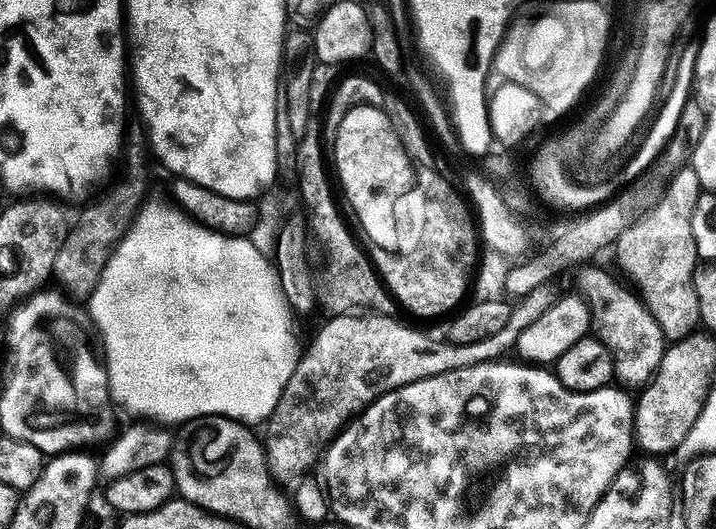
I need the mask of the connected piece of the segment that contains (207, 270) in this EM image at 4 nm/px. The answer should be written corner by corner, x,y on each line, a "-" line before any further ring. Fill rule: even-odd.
148,198
140,205
132,225
112,249
110,258
98,278
98,286
86,301
87,315
90,320
92,316
97,330
100,331
100,340
104,343
102,363
108,372
109,397
119,407
121,404
132,418
155,422
160,426
187,424
189,420
196,420
199,416
225,416
240,424
263,425
272,415
274,406
278,406
278,398
282,398
282,390
286,390
286,382
290,382
290,374
294,374
294,366
298,366
302,351
302,344
296,341
296,332
292,329
294,313
286,302
286,294
280,285
276,265
251,244
251,239
227,236
210,230
193,220
183,208
165,200

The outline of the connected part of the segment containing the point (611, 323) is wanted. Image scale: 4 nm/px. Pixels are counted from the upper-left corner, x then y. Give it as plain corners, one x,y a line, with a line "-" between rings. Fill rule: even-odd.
592,266
579,269
578,292
588,301
588,308
592,312
594,335
610,350
616,371
615,379
625,389
643,389
655,376
662,362
662,354
666,347
662,330
658,322
654,322
654,314
650,314
643,300
627,283
619,284
604,268
588,267

